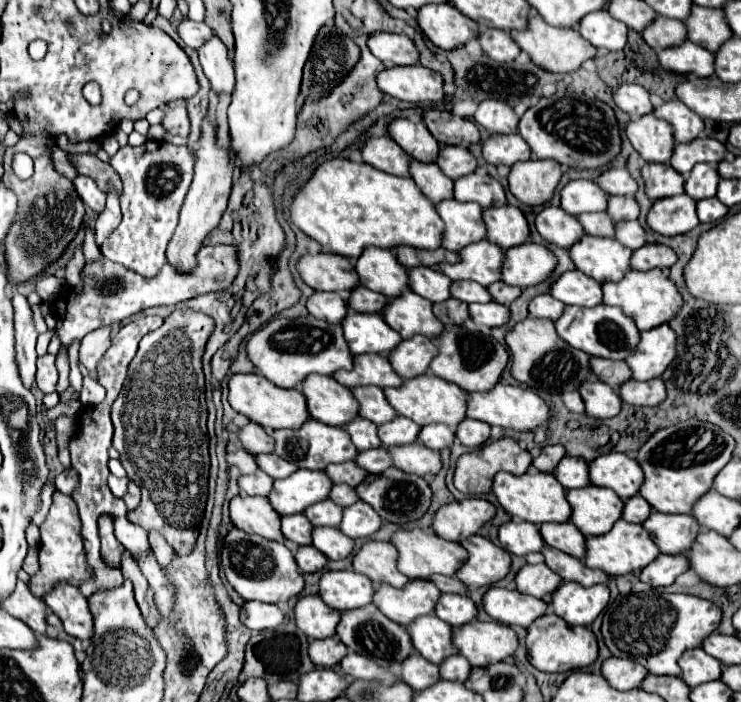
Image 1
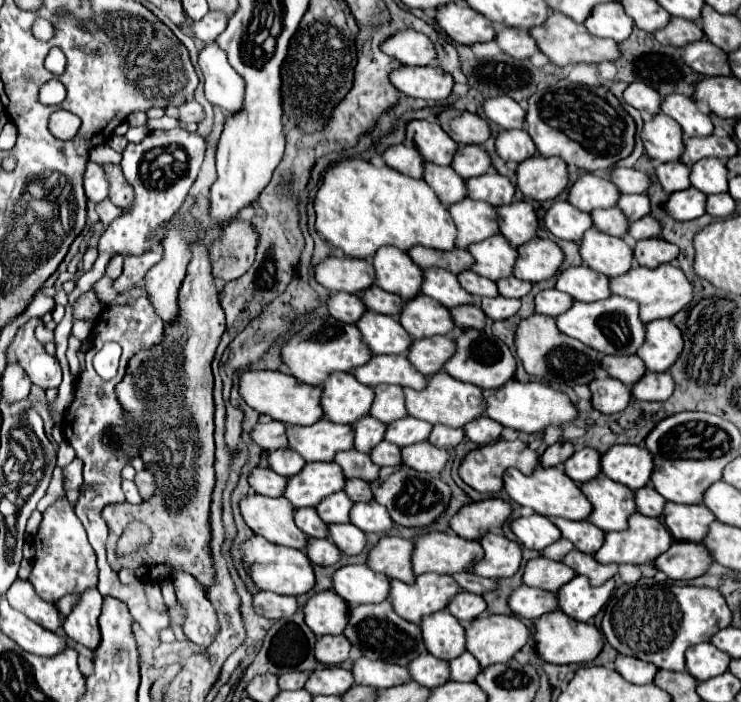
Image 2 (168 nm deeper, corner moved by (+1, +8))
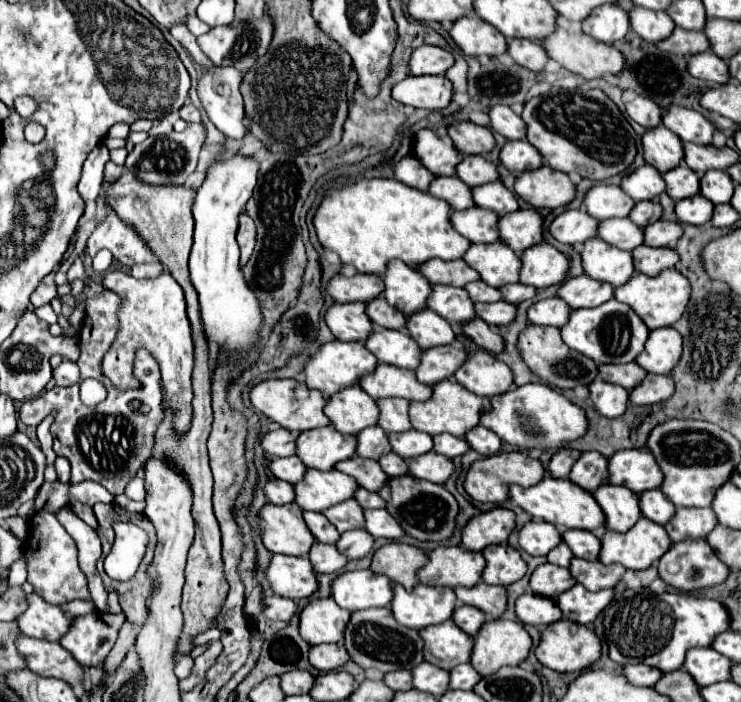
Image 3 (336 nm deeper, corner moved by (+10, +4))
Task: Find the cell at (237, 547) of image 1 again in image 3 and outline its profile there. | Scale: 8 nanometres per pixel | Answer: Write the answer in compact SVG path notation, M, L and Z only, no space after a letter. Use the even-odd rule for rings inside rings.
M274 555L270 561L268 579L274 593L288 599L304 599L318 591L316 571L304 557Z

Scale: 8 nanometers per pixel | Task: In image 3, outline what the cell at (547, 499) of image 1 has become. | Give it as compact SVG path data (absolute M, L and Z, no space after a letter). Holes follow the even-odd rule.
M546 475L538 485L528 487L528 489L524 489L520 485L512 485L510 499L516 501L532 517L544 519L544 521L556 525L558 529L594 531L598 527L604 527L604 513L600 513L600 505L596 505L596 499L592 497L592 493L578 487L570 479L554 479L554 477Z

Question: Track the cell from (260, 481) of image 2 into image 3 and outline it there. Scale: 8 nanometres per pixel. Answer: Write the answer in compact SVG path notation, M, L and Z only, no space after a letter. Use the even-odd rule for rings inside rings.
M272 477L266 483L264 491L266 491L266 497L272 505L286 505L286 503L294 501L294 487L290 487L290 483L280 481L276 477Z

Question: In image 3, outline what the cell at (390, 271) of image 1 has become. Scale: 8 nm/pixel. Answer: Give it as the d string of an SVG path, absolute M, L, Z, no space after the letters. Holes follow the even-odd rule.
M402 261L388 263L388 269L384 273L384 297L386 301L402 311L406 317L410 317L416 311L426 309L426 301L432 293L432 285L428 279L418 271Z

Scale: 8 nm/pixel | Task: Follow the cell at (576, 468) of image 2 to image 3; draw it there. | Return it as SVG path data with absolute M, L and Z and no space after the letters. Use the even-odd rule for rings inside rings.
M596 451L582 453L582 457L572 467L570 479L588 491L598 489L600 485L608 483L608 459Z

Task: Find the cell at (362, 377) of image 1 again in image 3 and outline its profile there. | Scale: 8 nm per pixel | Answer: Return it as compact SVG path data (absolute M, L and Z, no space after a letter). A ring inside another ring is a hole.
M378 365L372 375L362 377L360 387L374 399L402 397L408 401L426 401L432 397L432 387L420 383L410 369L396 369L392 365Z

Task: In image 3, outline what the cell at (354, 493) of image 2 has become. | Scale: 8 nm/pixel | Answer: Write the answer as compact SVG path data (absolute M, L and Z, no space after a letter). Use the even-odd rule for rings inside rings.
M366 489L356 491L356 501L360 501L364 509L384 509L386 507L386 501L378 493L372 493Z

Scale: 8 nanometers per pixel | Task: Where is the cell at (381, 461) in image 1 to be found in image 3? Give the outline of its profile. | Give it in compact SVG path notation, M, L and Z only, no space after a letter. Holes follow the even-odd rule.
M388 453L388 455L380 457L378 463L384 469L384 473L388 473L388 477L398 477L398 475L408 473L408 463L396 453Z

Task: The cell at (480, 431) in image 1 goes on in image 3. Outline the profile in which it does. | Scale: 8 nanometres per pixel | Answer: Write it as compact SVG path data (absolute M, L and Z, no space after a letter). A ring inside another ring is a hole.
M482 425L474 427L472 431L468 431L466 433L466 441L472 445L474 451L478 451L484 457L496 455L502 449L502 439L496 433L492 433L490 429L482 427Z

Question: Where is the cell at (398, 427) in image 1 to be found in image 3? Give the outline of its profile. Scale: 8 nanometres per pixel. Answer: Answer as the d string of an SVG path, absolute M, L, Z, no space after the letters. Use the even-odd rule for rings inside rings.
M410 429L404 433L390 433L388 439L392 443L392 451L404 459L424 455L424 453L432 451L432 447L434 447L432 437L428 433L420 433L416 429Z

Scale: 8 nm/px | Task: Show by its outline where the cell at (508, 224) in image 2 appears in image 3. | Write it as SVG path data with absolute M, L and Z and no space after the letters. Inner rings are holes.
M518 209L500 217L500 241L522 255L528 247L544 241L544 219L534 209Z

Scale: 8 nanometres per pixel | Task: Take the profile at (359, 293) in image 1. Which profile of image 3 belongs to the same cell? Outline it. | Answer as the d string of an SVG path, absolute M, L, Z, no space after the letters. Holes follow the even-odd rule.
M376 297L372 299L368 305L366 305L366 313L368 317L380 325L380 327L386 327L386 329L404 329L406 327L406 317L394 309L392 305L388 305L384 301L384 297Z

